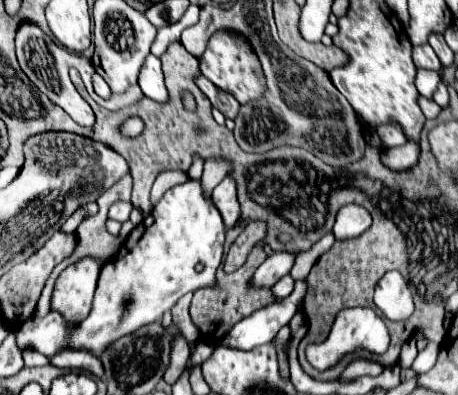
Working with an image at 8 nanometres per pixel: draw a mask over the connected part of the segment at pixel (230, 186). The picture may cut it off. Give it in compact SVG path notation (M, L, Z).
M226 177L214 191L212 191L214 203L220 209L224 217L226 229L234 227L240 221L240 205L238 205L238 191L236 191L236 181L232 177Z

